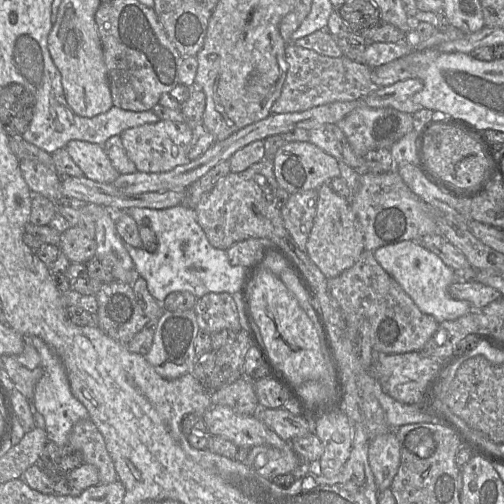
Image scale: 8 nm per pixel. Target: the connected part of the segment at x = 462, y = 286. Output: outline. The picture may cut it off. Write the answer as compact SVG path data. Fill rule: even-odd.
M454 281L448 287L448 293L453 299L468 301L474 310L482 310L502 297L497 289L477 281Z

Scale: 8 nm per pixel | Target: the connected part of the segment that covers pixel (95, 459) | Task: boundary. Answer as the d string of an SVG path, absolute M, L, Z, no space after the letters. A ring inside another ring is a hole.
M90 418L74 424L68 436L68 444L82 453L84 463L92 464L98 469L101 484L118 480L104 437Z

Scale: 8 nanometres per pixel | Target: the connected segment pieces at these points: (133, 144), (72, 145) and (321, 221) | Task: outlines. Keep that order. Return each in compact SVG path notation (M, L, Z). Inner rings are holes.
M159 120L126 129L119 136L126 155L135 164L138 172L167 172L189 162L187 152L192 138L192 127L186 122Z
M71 140L64 148L80 168L83 176L92 181L112 184L120 175L99 144Z
M328 183L318 188L317 211L306 244L306 253L327 279L337 277L352 267L364 248L360 224L353 213L350 202L335 193Z

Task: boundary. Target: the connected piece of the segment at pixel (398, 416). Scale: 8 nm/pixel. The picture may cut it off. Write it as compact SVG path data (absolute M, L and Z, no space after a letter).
M382 390L378 401L384 410L387 423L392 429L415 423L436 423L436 420L420 409L417 404L401 403Z

